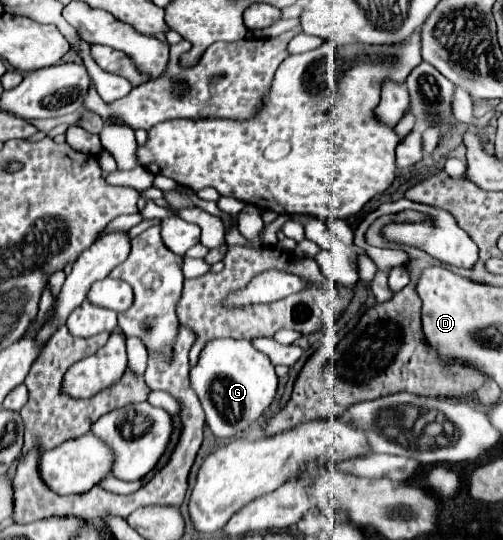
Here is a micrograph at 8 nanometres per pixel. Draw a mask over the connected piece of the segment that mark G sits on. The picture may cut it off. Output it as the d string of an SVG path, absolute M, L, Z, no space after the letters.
M217 339L205 345L199 363L191 369L191 385L199 395L209 429L215 437L227 439L243 435L269 409L277 395L279 379L269 357L257 351L251 341Z

